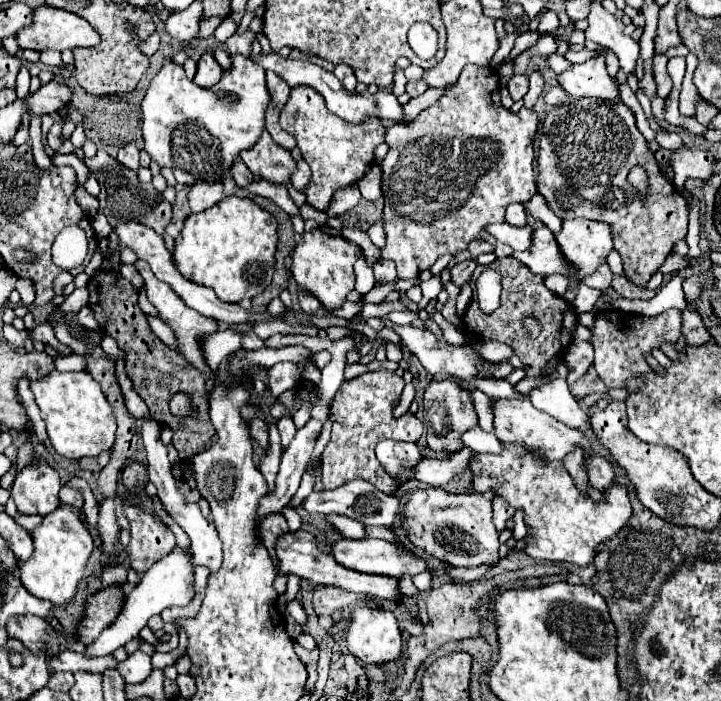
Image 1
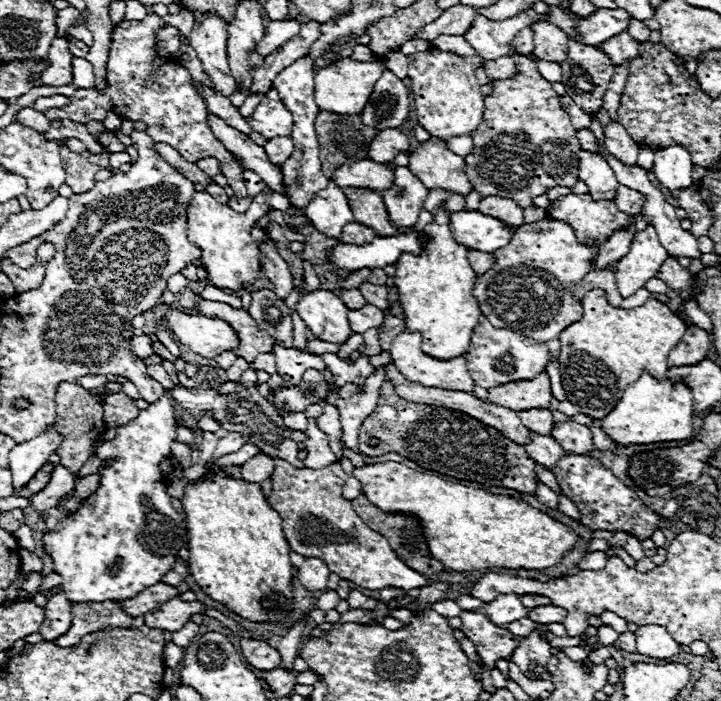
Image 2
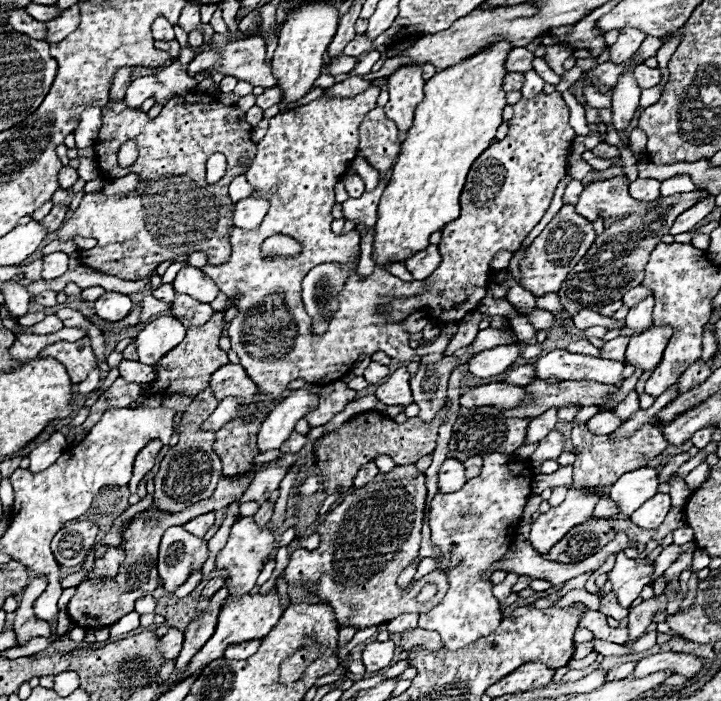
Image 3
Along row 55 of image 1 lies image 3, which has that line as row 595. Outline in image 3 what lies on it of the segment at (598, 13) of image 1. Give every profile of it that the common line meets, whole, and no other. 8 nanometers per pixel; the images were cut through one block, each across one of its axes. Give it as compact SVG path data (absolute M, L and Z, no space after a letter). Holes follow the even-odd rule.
M624 552L616 556L614 568L608 572L608 582L612 584L612 592L618 598L618 604L622 608L630 608L630 604L640 596L642 588L650 584L654 566L646 564L646 560L632 560L626 558Z

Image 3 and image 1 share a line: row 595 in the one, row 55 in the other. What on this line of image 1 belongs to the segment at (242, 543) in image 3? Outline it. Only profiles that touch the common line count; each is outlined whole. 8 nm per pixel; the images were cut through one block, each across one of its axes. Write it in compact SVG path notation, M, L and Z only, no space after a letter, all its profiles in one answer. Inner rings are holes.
M232 54L230 60L232 66L224 70L220 82L202 88L186 76L184 66L168 58L150 82L150 88L142 100L144 150L160 168L168 166L178 184L192 186L196 182L222 182L224 174L230 174L234 162L240 160L240 152L250 150L260 140L266 128L266 110L272 100L266 86L266 70L252 58L242 54Z

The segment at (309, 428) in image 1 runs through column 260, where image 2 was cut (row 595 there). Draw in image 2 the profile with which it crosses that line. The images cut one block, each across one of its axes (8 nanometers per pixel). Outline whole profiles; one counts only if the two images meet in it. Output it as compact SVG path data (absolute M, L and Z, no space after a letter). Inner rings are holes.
M514 594L494 598L490 604L486 604L486 610L488 610L488 618L498 626L524 618L528 614L528 608L524 608L520 598Z

